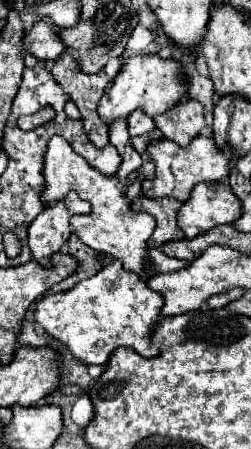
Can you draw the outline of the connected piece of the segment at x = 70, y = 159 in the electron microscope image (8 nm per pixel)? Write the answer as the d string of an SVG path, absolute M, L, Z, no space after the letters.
M53 136L49 140L43 174L47 180L47 186L41 196L45 204L49 204L49 200L59 200L59 198L67 196L71 190L75 190L83 200L87 200L91 204L91 208L93 208L91 214L71 218L73 232L79 236L79 240L83 244L87 244L89 248L93 248L101 254L109 254L109 256L121 260L125 270L135 272L139 276L147 276L147 270L149 270L147 240L151 238L151 234L155 230L155 218L151 214L141 214L131 208L131 202L125 195L125 186L115 176L99 174L61 136Z

